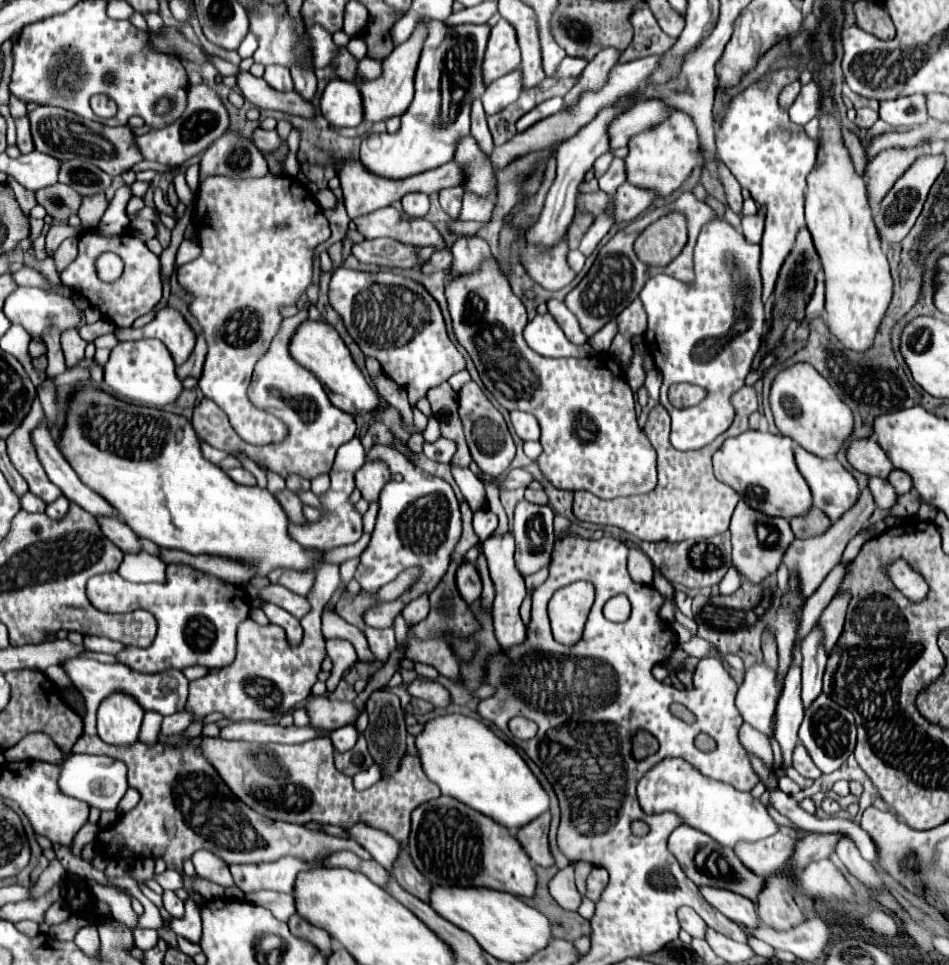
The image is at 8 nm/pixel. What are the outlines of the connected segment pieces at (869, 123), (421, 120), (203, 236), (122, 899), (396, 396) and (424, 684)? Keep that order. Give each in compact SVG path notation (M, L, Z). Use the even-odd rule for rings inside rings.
M860 108L858 114L856 114L854 124L856 124L856 128L860 128L860 130L870 130L876 120L878 120L878 112L874 112L874 110L870 110L870 108Z
M428 22L428 38L422 48L422 56L416 70L416 94L410 108L402 114L402 124L396 134L370 134L362 140L360 160L374 174L386 178L408 178L450 162L456 154L458 142L470 134L470 104L484 94L482 84L482 60L486 42L490 36L488 24L462 24L446 28L444 22ZM446 60L454 60L454 92L452 102L446 108L446 124L442 122L442 78L446 72Z
M266 174L264 178L232 180L224 176L212 176L200 182L194 226L198 228L202 254L194 262L180 266L178 282L192 292L194 300L190 304L190 312L198 318L208 340L208 356L198 386L204 398L214 400L224 412L232 414L232 418L248 418L250 422L260 422L260 426L266 430L266 444L280 442L280 438L286 434L284 424L278 418L264 414L264 410L256 410L248 402L246 390L256 362L268 350L272 336L282 322L278 308L284 304L292 306L312 282L312 250L330 238L328 220L298 178L274 178Z
M96 884L94 886L94 896L96 900L104 900L110 904L110 910L112 910L112 916L120 922L124 922L126 926L130 928L136 928L136 914L130 906L130 896L126 896L124 892L118 892L114 888L106 888L106 886L100 886Z
M380 374L378 376L378 380L374 382L374 386L376 386L376 390L380 392L380 396L388 402L388 404L392 404L402 416L404 416L404 420L412 426L412 432L416 434L418 430L414 428L414 424L412 424L412 408L408 406L408 398L406 398L406 394L400 390L400 386L396 386L388 376L384 376L384 374Z
M416 678L408 684L408 694L412 698L422 698L422 700L428 700L432 702L436 708L446 708L450 704L450 692L436 684L436 682L430 682L426 678Z

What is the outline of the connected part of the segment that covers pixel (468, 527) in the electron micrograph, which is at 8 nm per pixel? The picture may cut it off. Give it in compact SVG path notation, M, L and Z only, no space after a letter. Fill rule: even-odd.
M468 508L462 510L462 522L464 522L464 532L462 532L462 538L460 538L458 546L456 546L454 558L464 556L464 554L466 554L472 546L476 546L476 542L478 542L476 534L474 534L474 530L472 530L472 516L468 514Z

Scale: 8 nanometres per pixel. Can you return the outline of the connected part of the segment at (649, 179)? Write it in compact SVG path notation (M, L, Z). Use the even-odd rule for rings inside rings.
M676 108L670 110L660 124L632 136L628 142L628 150L630 152L624 158L626 180L632 186L652 190L656 198L666 198L672 192L676 192L696 168L704 168L706 164L704 150L700 148L700 140L692 116Z

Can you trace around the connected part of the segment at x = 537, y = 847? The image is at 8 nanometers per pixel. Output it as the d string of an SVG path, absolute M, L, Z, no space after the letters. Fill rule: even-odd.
M544 812L540 818L528 822L516 832L518 842L522 844L530 860L544 868L554 864L554 858L548 848L548 826L550 826L550 812Z

